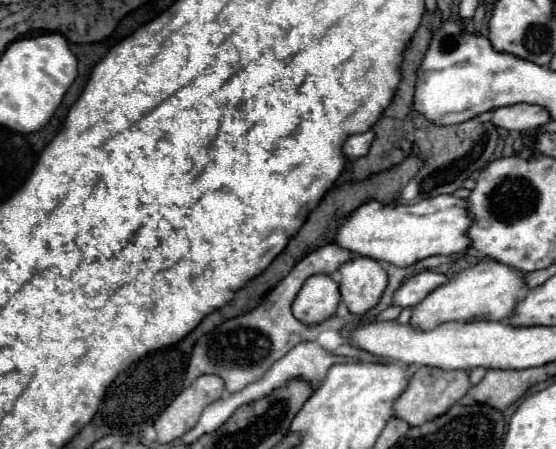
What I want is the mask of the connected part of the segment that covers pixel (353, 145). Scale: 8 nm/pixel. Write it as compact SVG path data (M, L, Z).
M367 131L367 133L359 133L359 135L349 135L347 141L343 143L341 151L343 155L347 157L347 161L355 161L363 155L367 155L369 147L371 147L371 141L373 141L373 131Z

